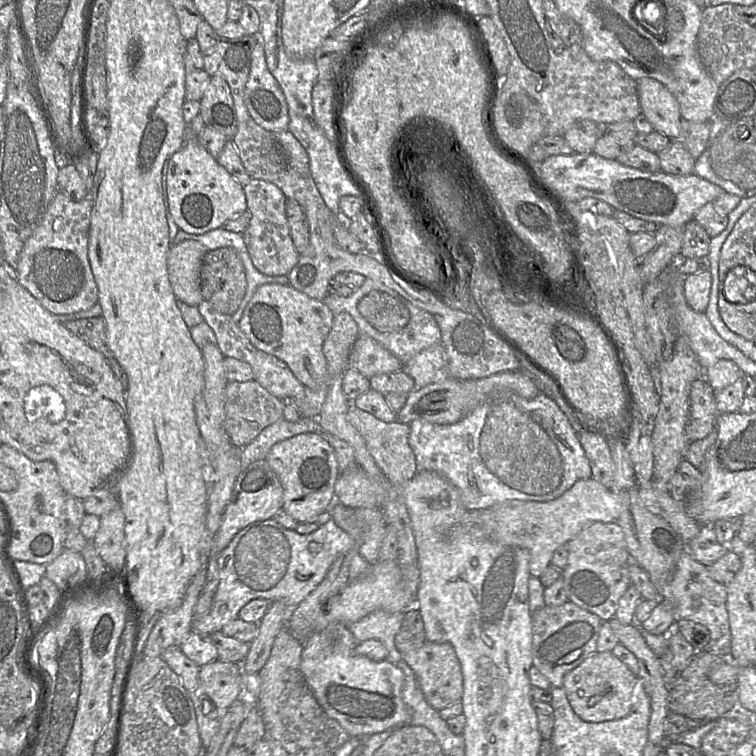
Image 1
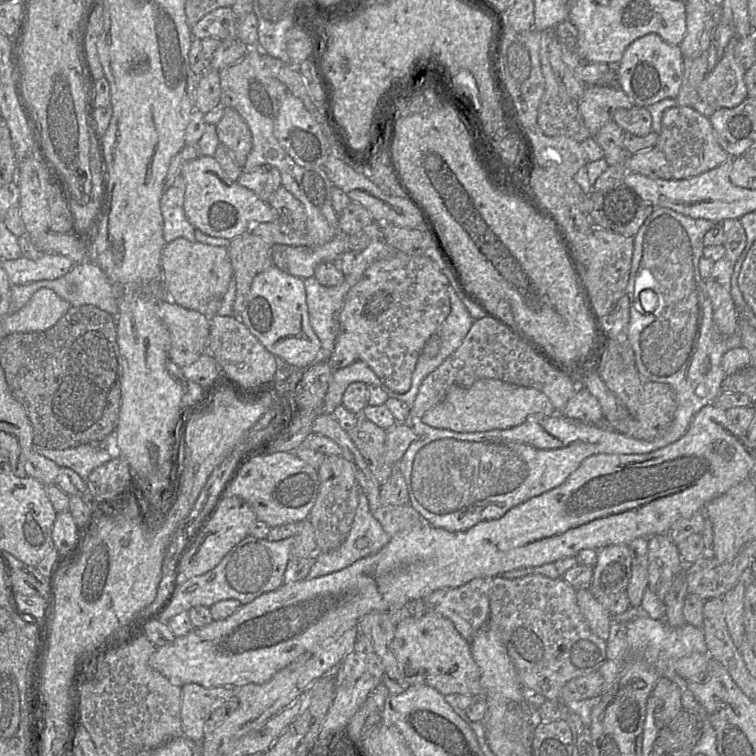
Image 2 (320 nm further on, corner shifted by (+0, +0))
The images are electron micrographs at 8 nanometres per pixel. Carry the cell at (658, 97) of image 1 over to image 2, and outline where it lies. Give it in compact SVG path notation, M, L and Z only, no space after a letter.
M650 33L632 42L616 67L616 85L630 98L633 105L648 107L666 98L675 99L683 75L683 55L680 46L666 43L659 35Z

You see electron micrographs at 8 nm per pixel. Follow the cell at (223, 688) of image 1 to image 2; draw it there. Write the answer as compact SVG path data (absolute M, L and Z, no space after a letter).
M195 683L181 688L183 735L194 743L201 743L207 733L220 726L238 707L234 688L205 688Z

